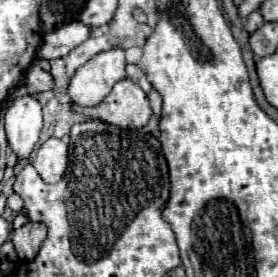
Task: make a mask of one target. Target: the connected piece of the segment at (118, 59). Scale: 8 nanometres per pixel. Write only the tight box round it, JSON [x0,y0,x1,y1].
[70,48,126,106]

